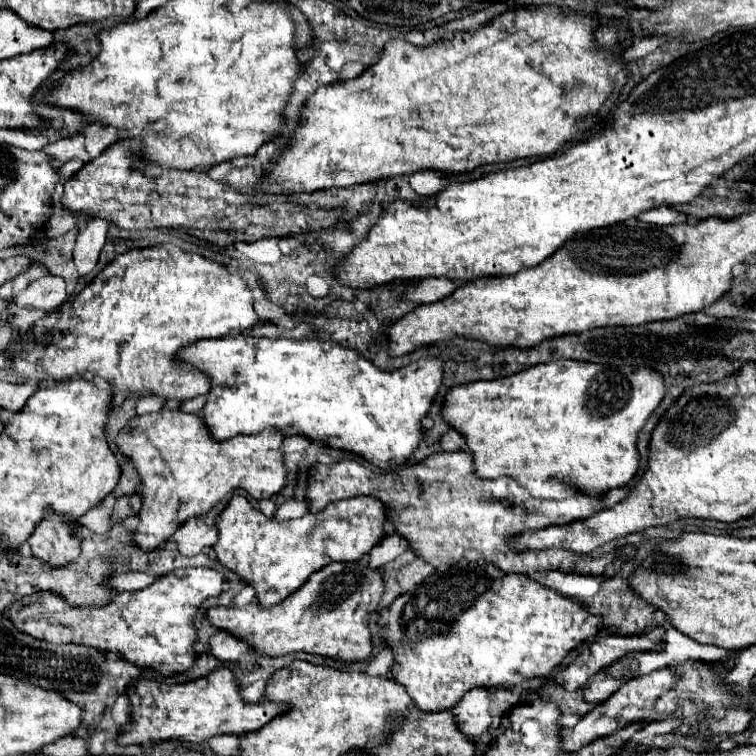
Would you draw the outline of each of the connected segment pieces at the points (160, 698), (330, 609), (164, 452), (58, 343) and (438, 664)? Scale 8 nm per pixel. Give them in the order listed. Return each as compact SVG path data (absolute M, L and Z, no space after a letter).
M225 665L217 667L205 677L175 685L165 685L157 679L137 679L133 685L129 685L127 695L133 703L133 723L119 735L121 745L159 743L187 735L193 735L199 741L207 741L209 737L223 733L251 733L259 731L273 717L289 709L289 705L273 701L247 703L241 695L235 673Z
M363 557L361 561L335 561L325 565L279 605L261 607L259 603L249 603L247 607L211 607L207 617L215 627L241 637L263 655L277 657L303 649L343 661L363 661L373 651L367 623L373 611L377 611L383 593L383 571L369 567L367 557Z
M179 407L161 411L149 427L135 429L129 425L119 431L115 439L119 451L131 457L145 485L139 511L141 525L135 531L135 541L141 549L149 551L161 547L185 519L205 515L223 495L231 493L231 489L241 487L255 499L269 499L285 487L287 467L281 451L285 441L283 431L273 427L225 441L215 441L207 431L201 415L185 413Z
M159 245L159 247L145 247L145 249L129 249L127 253L123 255L117 255L75 299L71 305L61 305L59 309L51 311L47 317L39 319L27 333L23 333L23 341L19 345L15 345L15 349L7 349L7 355L13 355L13 367L11 371L19 377L19 381L27 381L27 379L47 379L47 377L53 377L53 379L67 379L71 375L83 375L83 373L93 373L93 375L99 375L103 377L105 381L109 381L113 387L119 387L119 389L129 389L133 393L155 393L155 395L161 395L163 399L191 399L191 397L197 397L197 395L205 395L211 391L211 381L205 373L201 373L199 369L195 369L193 365L187 365L183 361L177 359L177 353L179 349L199 341L199 339L205 339L205 337L225 337L229 331L233 329L253 329L253 327L259 327L263 325L265 321L255 313L253 309L253 289L249 289L249 285L245 285L243 277L241 275L231 275L229 269L213 259L205 259L201 257L199 253L185 253L185 251L179 251L179 247L175 245Z
M467 563L461 569L435 573L415 591L399 595L383 609L379 623L387 629L385 641L397 655L393 677L405 685L411 699L423 711L451 709L473 687L515 685L521 679L549 677L571 649L595 639L601 629L601 617L589 613L577 599L551 591L525 575L507 575L491 563Z

